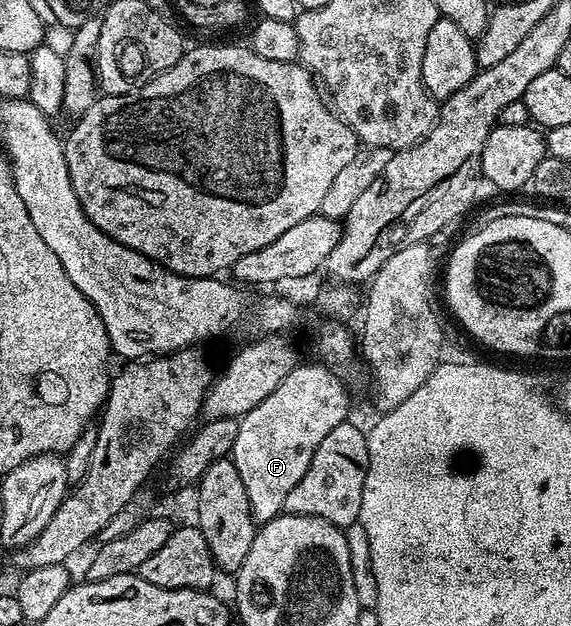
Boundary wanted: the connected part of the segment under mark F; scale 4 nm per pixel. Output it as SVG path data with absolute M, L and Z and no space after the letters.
M299 363L297 368L260 402L248 414L238 420L238 433L234 443L232 459L236 470L240 474L240 482L244 482L244 490L248 490L250 513L255 521L265 522L282 512L284 498L288 498L288 490L304 478L304 470L308 470L308 462L312 462L312 454L316 454L316 446L324 442L324 438L336 426L347 423L350 412L350 396L346 388L333 376L331 369L325 363L318 364Z

